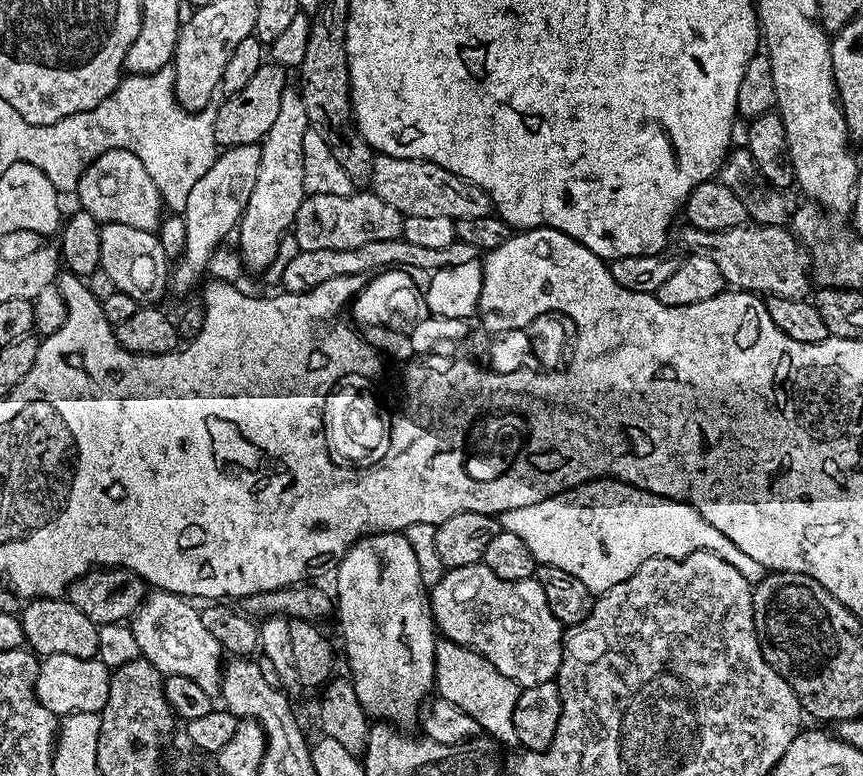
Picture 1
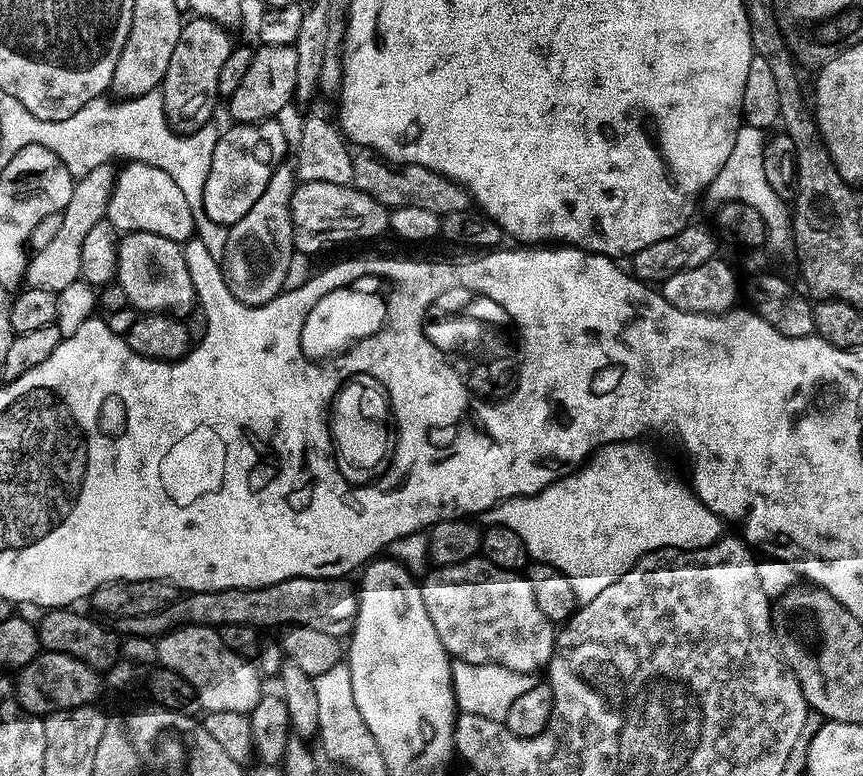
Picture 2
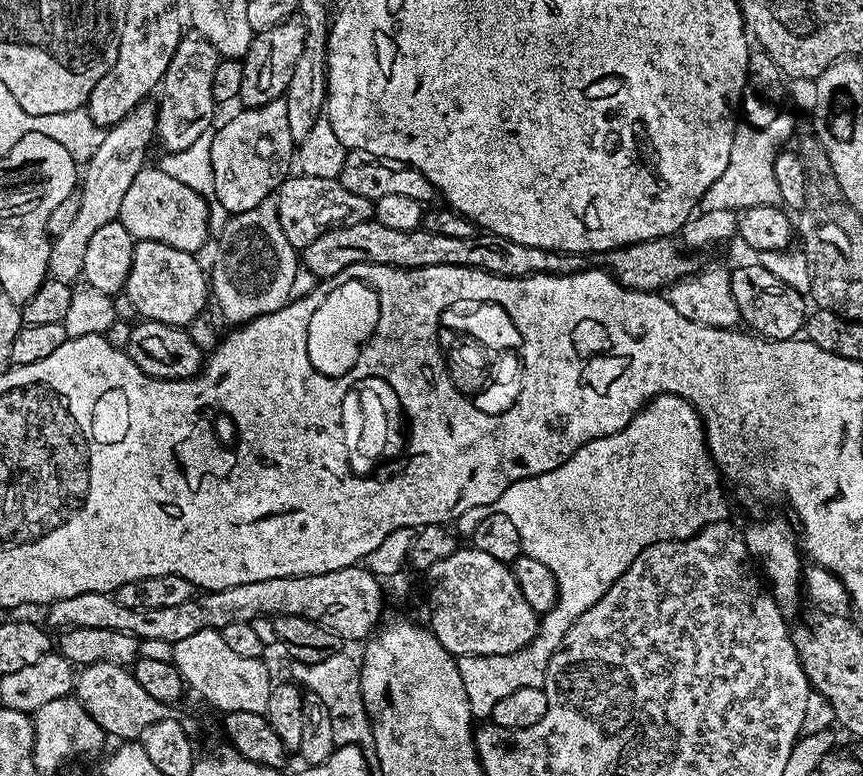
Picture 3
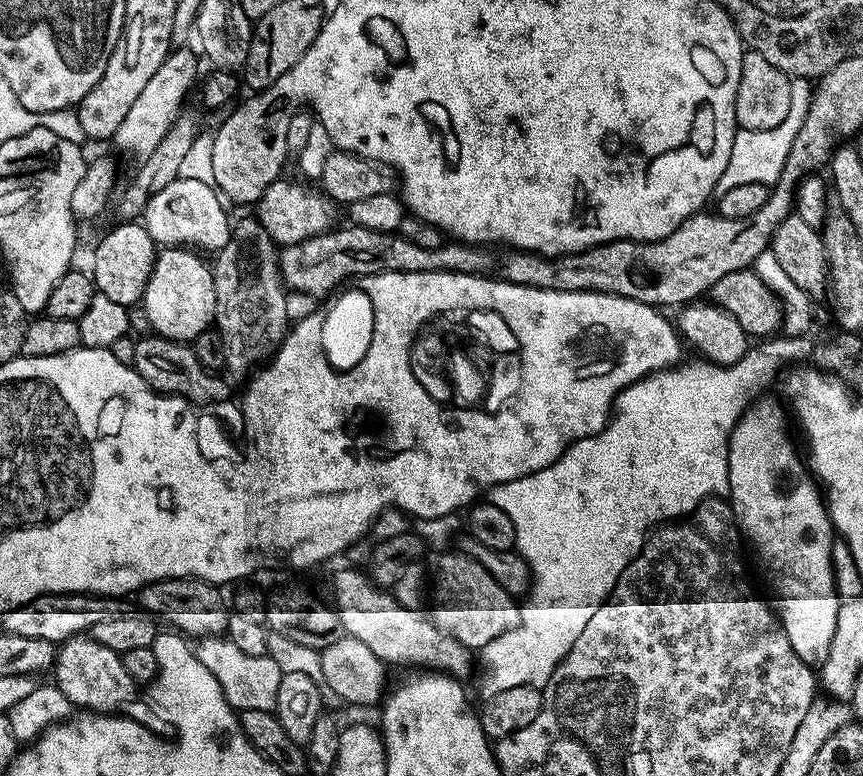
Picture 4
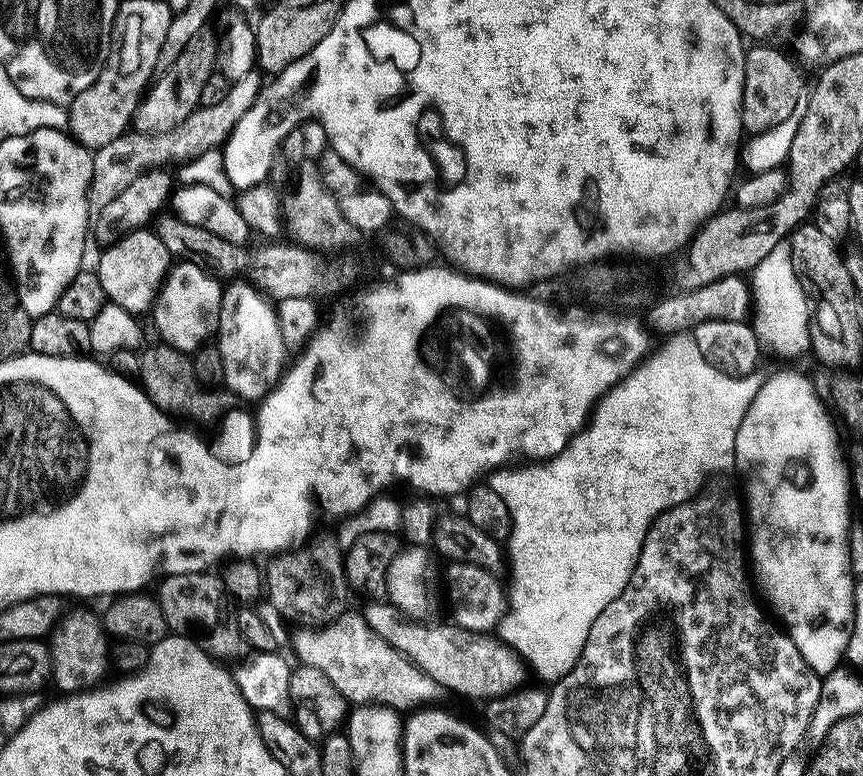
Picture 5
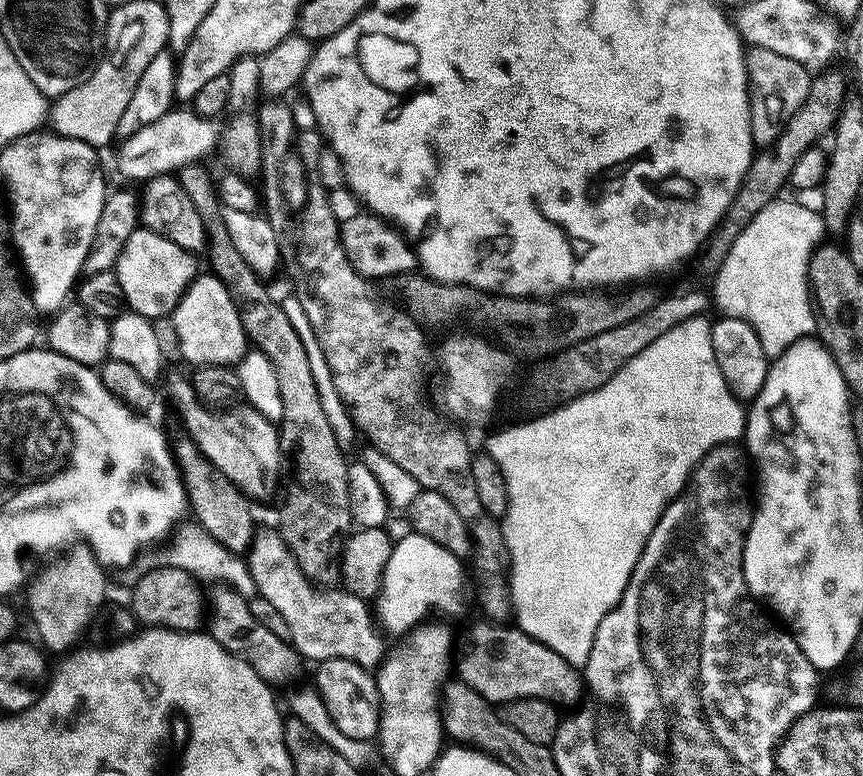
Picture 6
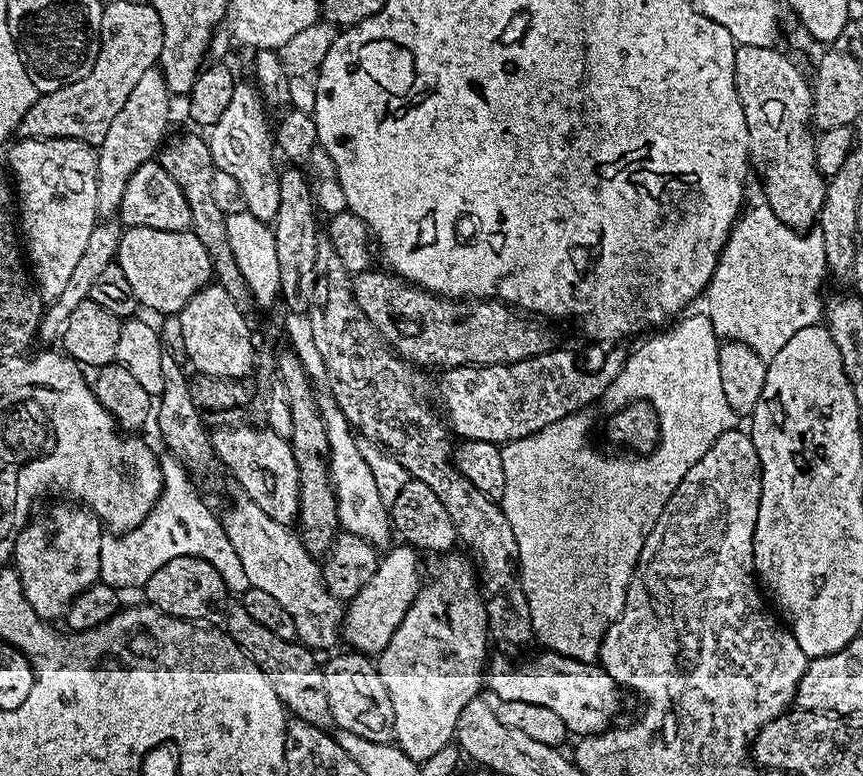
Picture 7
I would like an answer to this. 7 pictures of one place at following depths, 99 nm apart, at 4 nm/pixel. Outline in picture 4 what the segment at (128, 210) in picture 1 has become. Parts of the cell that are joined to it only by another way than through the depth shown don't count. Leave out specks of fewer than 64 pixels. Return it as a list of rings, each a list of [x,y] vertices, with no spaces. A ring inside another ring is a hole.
[[[180,177],[158,190],[144,207],[142,223],[144,229],[160,246],[196,246],[219,250],[225,248],[232,237],[233,221],[228,221],[228,212],[221,193],[211,184]],[[221,200],[221,201],[220,201]]]

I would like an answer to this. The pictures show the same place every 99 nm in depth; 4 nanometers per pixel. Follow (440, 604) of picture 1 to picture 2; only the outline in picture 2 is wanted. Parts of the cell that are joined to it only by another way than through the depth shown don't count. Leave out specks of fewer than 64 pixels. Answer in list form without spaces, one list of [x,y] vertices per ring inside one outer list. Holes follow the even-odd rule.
[[[473,558],[457,564],[446,564],[429,571],[420,584],[426,614],[434,622],[434,631],[442,638],[448,655],[471,664],[501,664],[510,670],[536,674],[547,669],[556,651],[557,629],[538,610],[538,598],[527,575],[517,574],[507,568],[498,568],[486,558]]]

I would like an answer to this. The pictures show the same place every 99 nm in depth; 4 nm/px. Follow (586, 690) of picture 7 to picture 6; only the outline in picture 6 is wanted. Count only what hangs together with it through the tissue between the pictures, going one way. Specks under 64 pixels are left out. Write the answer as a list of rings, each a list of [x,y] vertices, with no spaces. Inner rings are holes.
[[[483,623],[469,630],[460,648],[460,657],[456,660],[455,675],[470,690],[476,691],[493,706],[503,706],[512,700],[526,698],[550,700],[563,706],[575,705],[581,699],[581,673],[558,654],[515,626],[506,628],[508,626],[503,623]]]

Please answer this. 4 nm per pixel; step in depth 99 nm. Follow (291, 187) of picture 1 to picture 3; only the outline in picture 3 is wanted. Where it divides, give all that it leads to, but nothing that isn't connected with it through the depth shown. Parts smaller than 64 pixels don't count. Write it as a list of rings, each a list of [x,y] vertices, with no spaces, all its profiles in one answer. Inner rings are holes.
[[[269,198],[258,202],[254,210],[237,212],[229,215],[225,229],[218,238],[220,249],[216,252],[216,261],[210,268],[210,296],[220,307],[220,312],[229,320],[229,325],[249,324],[259,316],[277,312],[289,303],[290,285],[293,283],[298,269],[298,249],[286,242],[286,234],[282,234],[282,224],[278,222],[278,206],[275,199]]]

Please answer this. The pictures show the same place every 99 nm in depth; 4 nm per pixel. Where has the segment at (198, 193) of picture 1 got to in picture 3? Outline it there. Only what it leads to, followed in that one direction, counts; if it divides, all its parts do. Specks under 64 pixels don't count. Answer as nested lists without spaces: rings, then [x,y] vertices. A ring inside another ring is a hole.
[[[283,98],[261,108],[240,110],[228,128],[215,129],[211,151],[215,198],[230,214],[254,210],[258,202],[269,199],[270,194],[275,193],[287,179],[295,149],[286,126],[286,102]]]

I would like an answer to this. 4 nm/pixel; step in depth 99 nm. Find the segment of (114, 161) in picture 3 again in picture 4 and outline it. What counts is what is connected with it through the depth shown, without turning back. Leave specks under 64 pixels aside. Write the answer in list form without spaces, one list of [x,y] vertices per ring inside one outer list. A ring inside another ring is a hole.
[[[177,47],[163,60],[157,73],[146,82],[145,89],[138,94],[137,100],[130,106],[125,121],[115,130],[113,146],[136,155],[140,160],[149,157],[158,148],[159,142],[169,132],[178,114],[184,110],[184,100],[190,88],[195,87],[200,76],[200,73],[198,74],[200,56],[194,48],[193,50],[191,48],[193,47]]]

